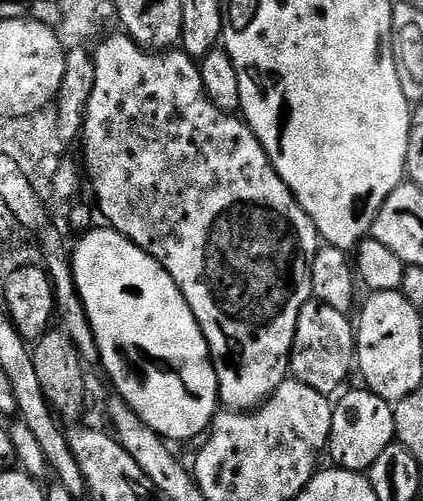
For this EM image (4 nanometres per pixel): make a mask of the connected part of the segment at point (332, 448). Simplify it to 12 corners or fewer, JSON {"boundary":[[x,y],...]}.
{"boundary":[[368,389],[334,403],[328,455],[366,473],[395,442],[391,403]]}

